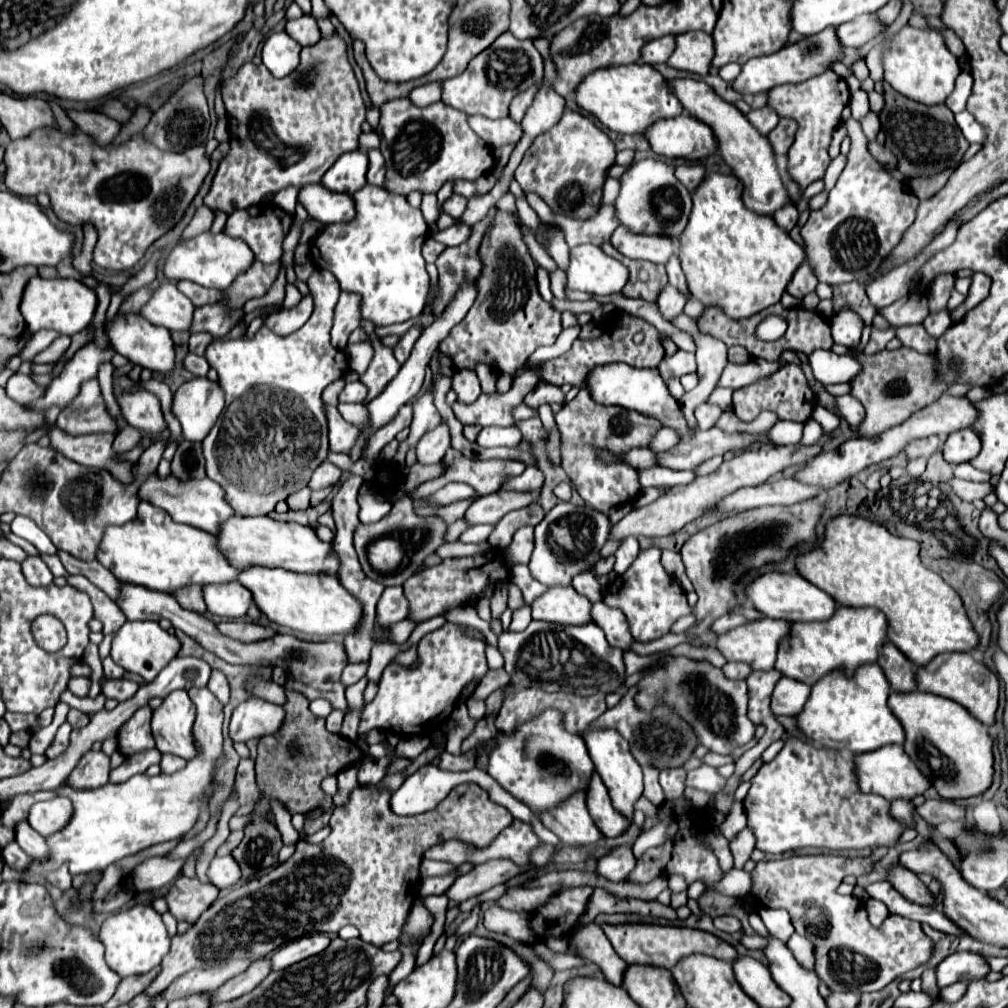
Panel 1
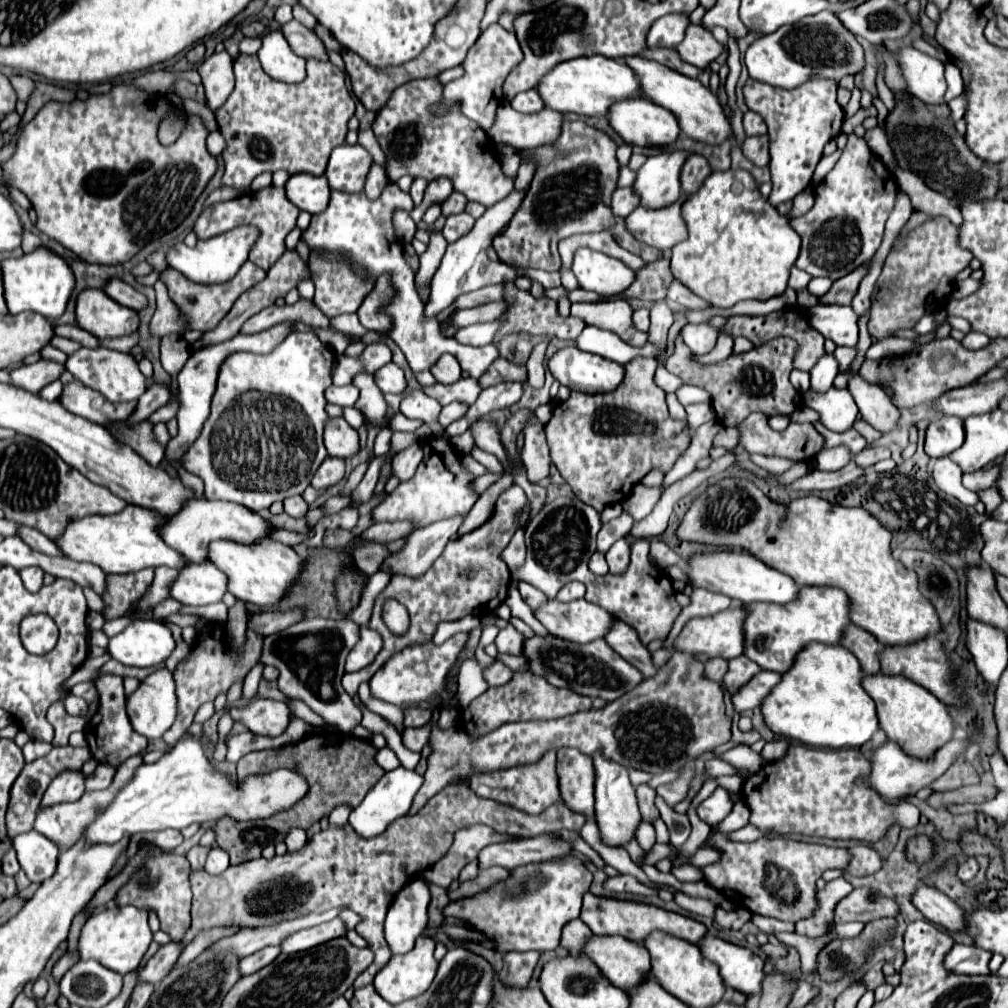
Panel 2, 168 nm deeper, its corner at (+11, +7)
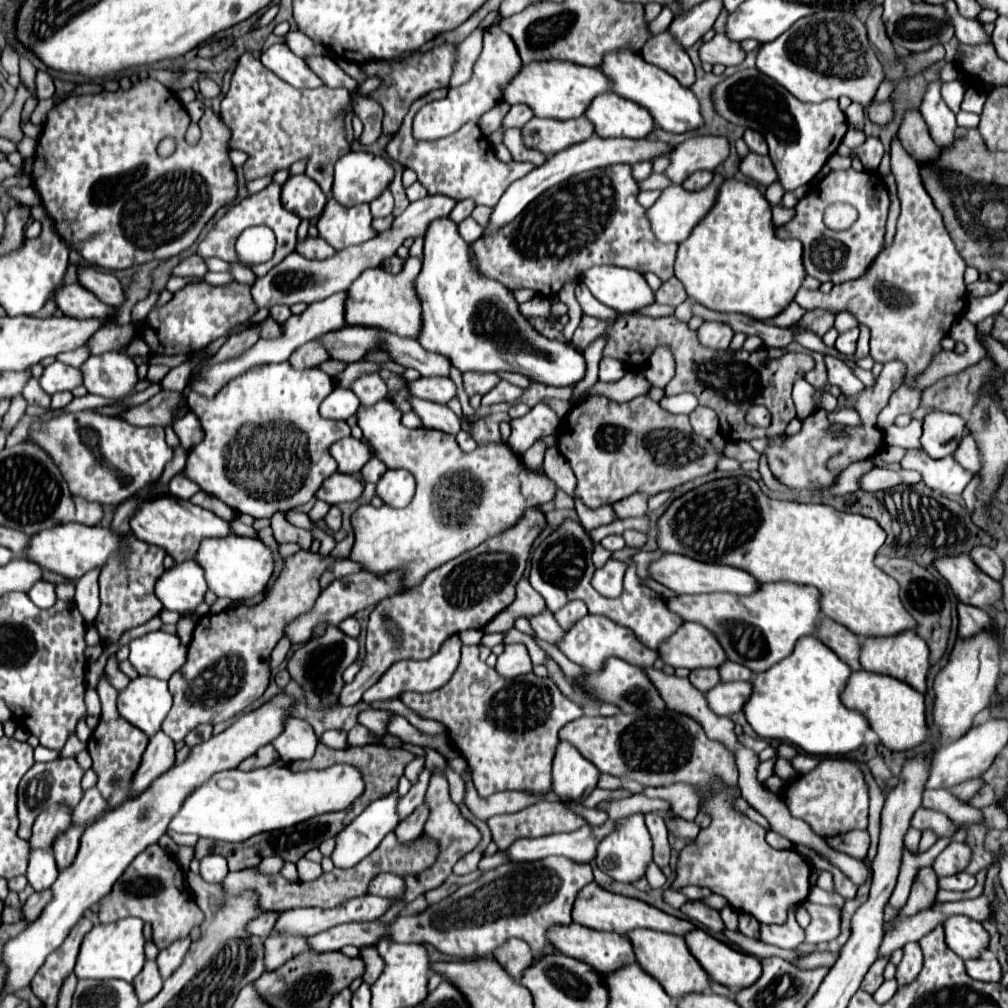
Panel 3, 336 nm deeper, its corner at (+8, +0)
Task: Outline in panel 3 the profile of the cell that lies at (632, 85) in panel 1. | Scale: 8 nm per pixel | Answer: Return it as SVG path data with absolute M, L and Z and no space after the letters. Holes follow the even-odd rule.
M551 60L547 64L529 64L523 66L519 76L511 80L513 84L503 88L503 100L509 104L529 104L535 112L535 116L543 118L555 118L555 120L569 120L569 118L579 118L587 112L591 102L599 94L613 92L613 80L603 74L601 68L587 68L581 64L571 64L571 62L557 62Z

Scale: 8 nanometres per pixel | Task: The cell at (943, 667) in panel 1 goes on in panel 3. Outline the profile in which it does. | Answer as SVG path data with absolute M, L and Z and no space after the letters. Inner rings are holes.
M903 632L903 636L895 636L895 640L863 640L863 652L861 652L863 668L877 674L893 676L901 682L907 682L921 694L927 692L927 672L929 672L929 646L927 642L917 636L915 632Z

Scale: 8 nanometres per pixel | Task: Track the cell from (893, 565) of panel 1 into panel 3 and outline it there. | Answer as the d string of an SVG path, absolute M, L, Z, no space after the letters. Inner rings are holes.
M733 476L733 478L721 478L721 480L713 480L707 482L695 490L689 490L687 494L675 498L675 502L667 508L667 512L661 516L659 520L659 536L657 536L657 544L663 552L677 552L677 554L685 554L691 556L695 560L703 560L703 562L711 562L711 564L727 564L727 566L735 566L735 568L743 568L747 572L751 572L757 580L761 582L795 582L795 584L805 584L805 586L815 586L823 592L823 614L839 624L843 624L845 628L849 628L853 634L857 636L879 636L879 638L889 638L889 636L897 636L901 632L907 630L915 630L917 628L917 620L905 610L901 598L899 598L899 582L895 578L891 578L889 574L885 574L881 568L875 566L875 556L879 552L879 548L885 542L885 532L883 528L873 520L873 518L863 518L861 514L847 514L847 512L839 512L831 506L825 504L814 503L797 503L790 501L773 500L769 496L765 496L761 492L761 488L757 486L757 482L749 476Z

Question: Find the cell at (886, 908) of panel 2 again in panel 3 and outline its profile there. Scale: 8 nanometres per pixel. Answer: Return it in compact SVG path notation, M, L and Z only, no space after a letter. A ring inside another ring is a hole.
M805 902L805 906L811 912L811 924L805 928L805 942L831 942L841 934L841 908L811 902Z

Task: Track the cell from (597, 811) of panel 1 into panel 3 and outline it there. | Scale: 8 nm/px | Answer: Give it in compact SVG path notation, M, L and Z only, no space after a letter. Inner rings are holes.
M559 742L553 764L553 792L567 802L581 804L599 782L601 772L587 762L575 746Z

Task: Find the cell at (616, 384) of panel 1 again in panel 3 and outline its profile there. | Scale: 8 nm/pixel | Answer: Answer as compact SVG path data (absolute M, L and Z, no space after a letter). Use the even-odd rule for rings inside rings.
M449 218L435 220L427 228L425 234L425 260L419 276L415 278L415 290L421 300L421 332L417 336L419 344L431 352L443 352L443 356L451 356L451 364L461 370L477 370L477 372L501 372L511 370L519 372L535 382L543 382L547 386L575 386L585 378L585 358L573 346L557 340L547 340L519 314L513 292L503 288L497 280L475 276L471 272L469 262L469 246L457 232L457 224Z

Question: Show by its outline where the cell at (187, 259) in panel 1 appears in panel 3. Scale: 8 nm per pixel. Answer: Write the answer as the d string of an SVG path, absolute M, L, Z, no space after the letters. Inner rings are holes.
M251 226L243 230L243 234L237 238L237 244L235 244L237 262L229 264L229 274L237 282L253 284L255 274L251 270L251 264L271 260L273 250L275 250L275 234L271 232L271 228Z

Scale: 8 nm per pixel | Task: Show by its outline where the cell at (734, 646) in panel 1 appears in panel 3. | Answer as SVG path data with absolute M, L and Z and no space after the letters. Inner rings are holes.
M683 622L681 628L671 636L671 640L667 640L667 644L663 644L663 648L659 648L659 656L665 660L665 664L669 664L673 668L685 666L689 670L709 668L709 666L719 668L721 664L727 662L727 654L721 648L715 634L709 632L703 624L697 624L697 622Z

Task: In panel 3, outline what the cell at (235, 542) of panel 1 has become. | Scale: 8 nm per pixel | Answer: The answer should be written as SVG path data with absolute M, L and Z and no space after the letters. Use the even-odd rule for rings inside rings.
M167 494L157 496L155 500L147 500L145 508L139 508L139 514L135 514L131 520L131 532L143 542L163 548L177 564L185 560L193 560L199 550L199 544L205 538L225 538L233 534L231 522L219 518L211 510L191 504L189 500L173 498Z

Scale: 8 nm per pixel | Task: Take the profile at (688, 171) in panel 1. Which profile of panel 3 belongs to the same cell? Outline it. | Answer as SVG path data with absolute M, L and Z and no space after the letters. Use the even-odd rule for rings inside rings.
M701 170L701 172L693 172L685 182L683 188L685 190L703 190L713 182L713 172L709 170Z

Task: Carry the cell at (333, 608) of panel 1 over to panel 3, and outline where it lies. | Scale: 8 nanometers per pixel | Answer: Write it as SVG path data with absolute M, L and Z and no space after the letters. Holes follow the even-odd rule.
M229 536L227 540L203 540L199 546L197 564L203 566L209 590L219 598L243 600L261 594L273 576L273 552L261 542L245 536Z

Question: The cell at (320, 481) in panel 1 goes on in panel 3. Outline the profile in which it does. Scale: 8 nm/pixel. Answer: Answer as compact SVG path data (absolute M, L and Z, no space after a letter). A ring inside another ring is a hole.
M335 472L321 484L321 488L317 490L317 498L335 506L335 504L351 502L351 500L359 498L361 492L363 492L363 486L357 480L357 476Z

